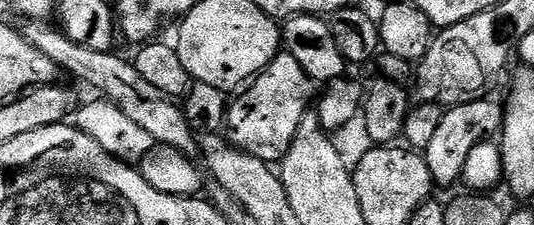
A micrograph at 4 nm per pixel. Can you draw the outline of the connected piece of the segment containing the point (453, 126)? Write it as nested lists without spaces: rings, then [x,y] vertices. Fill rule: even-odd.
[[[489,99],[462,101],[460,105],[450,105],[442,112],[439,128],[435,131],[431,143],[427,143],[427,147],[423,151],[425,162],[433,176],[434,186],[441,187],[441,185],[451,184],[455,179],[457,181],[462,176],[468,155],[476,145],[492,138],[500,130],[502,106],[485,100]]]

